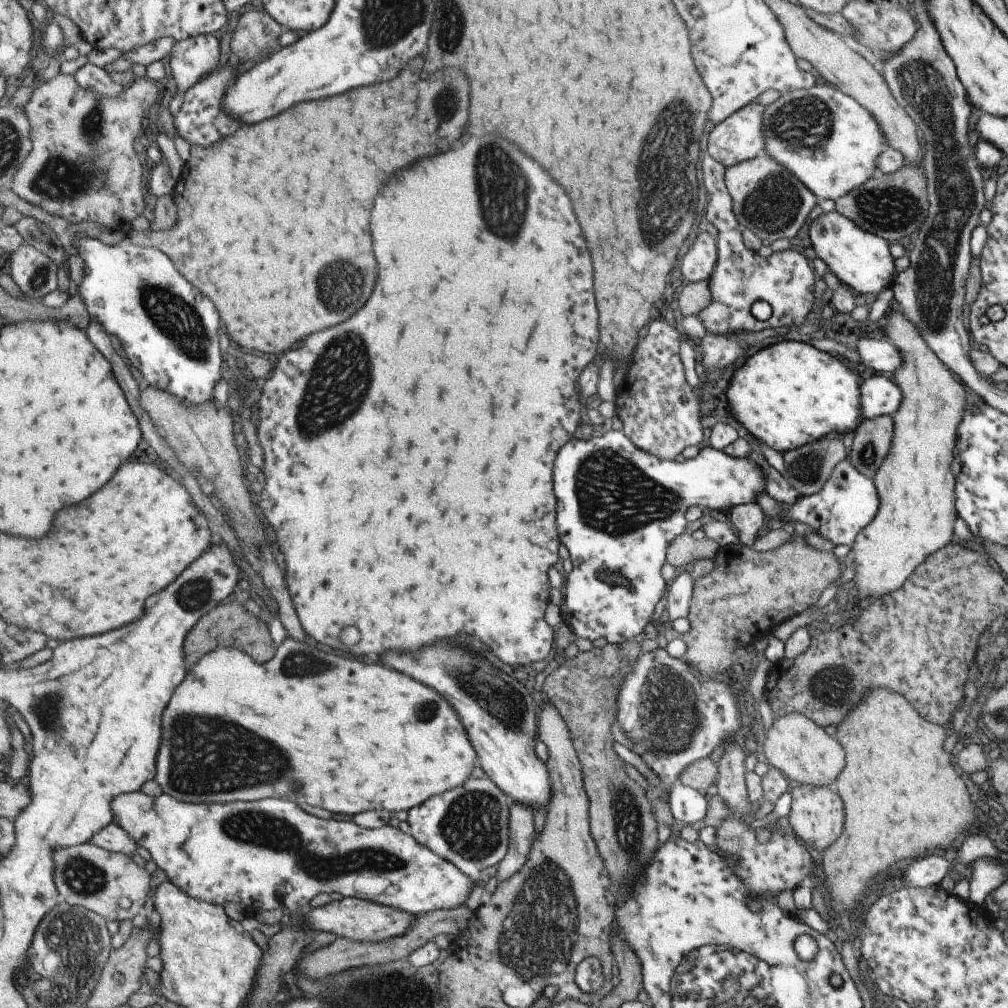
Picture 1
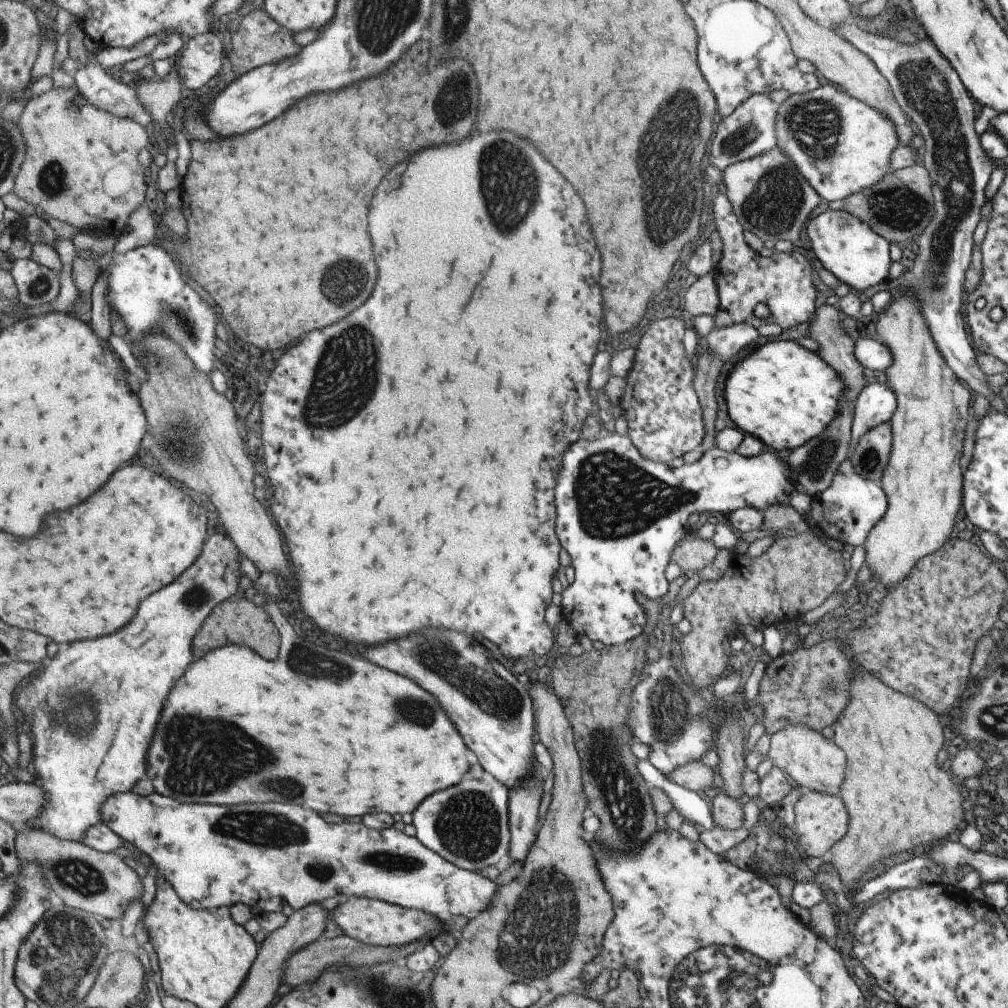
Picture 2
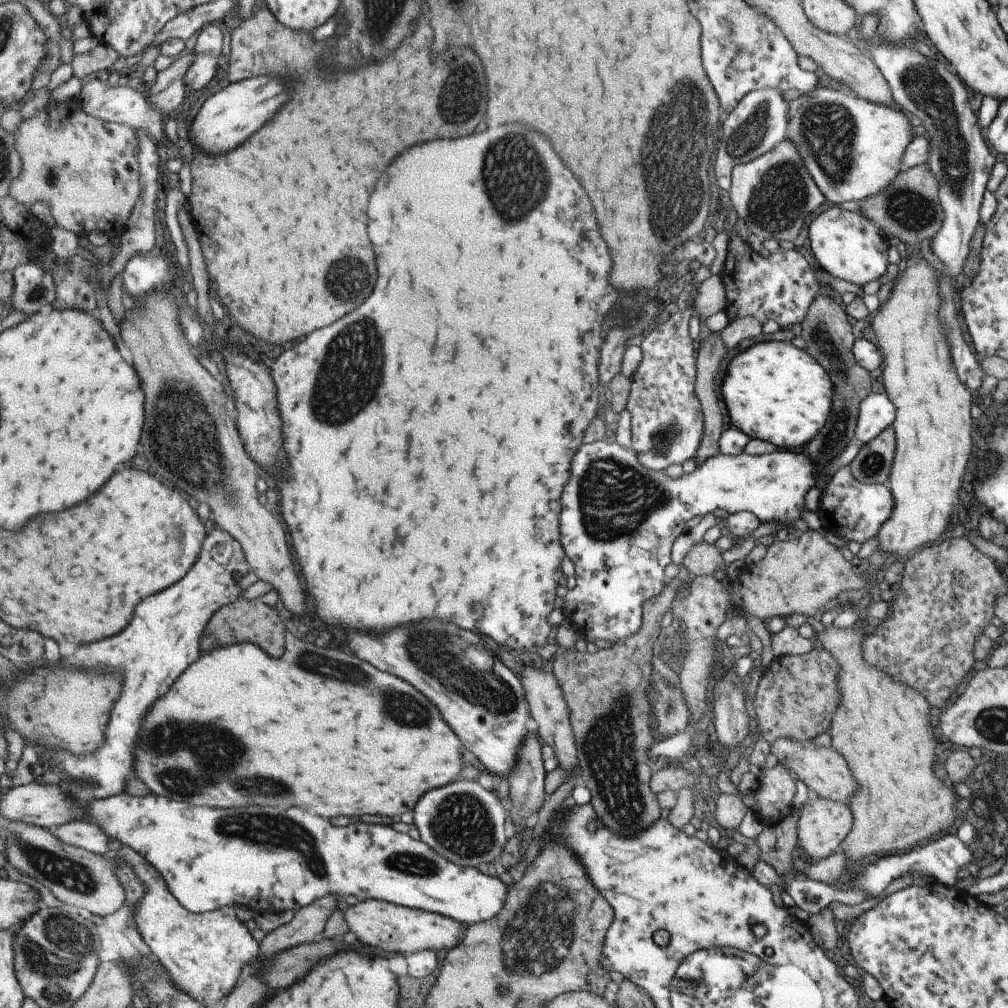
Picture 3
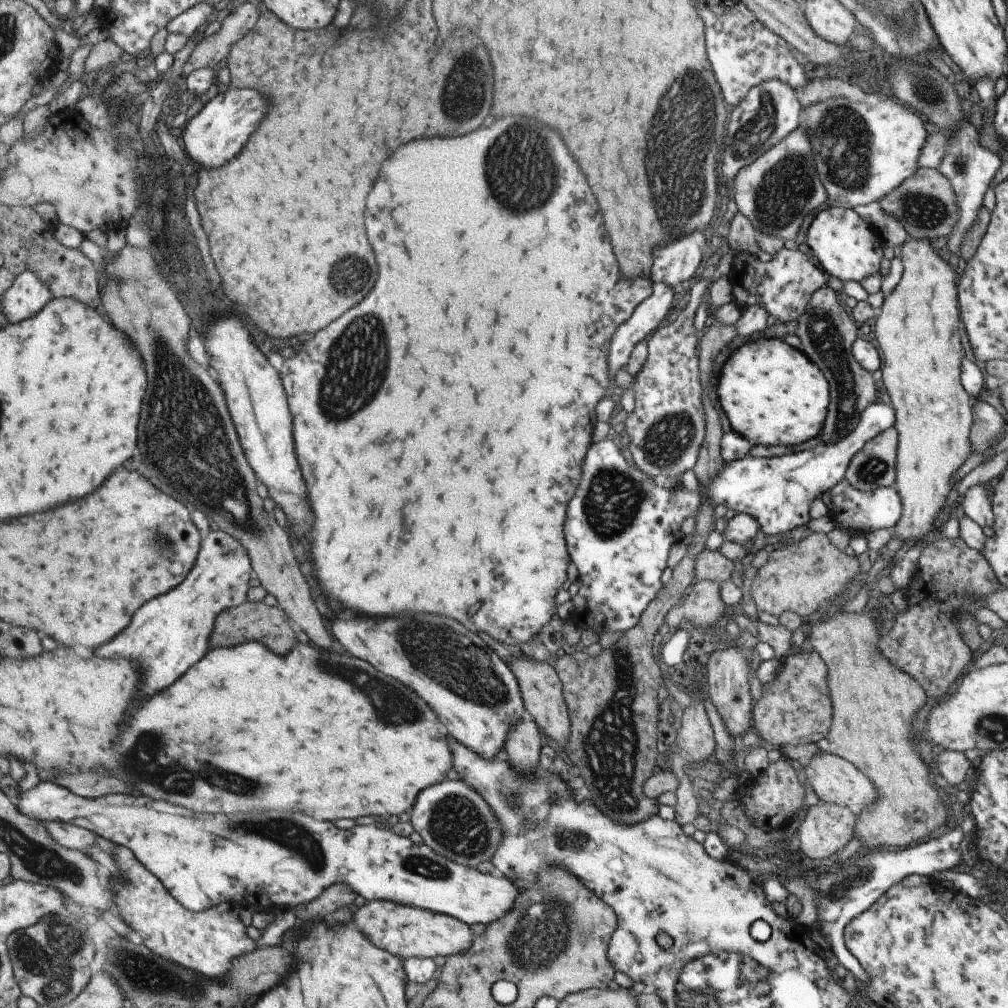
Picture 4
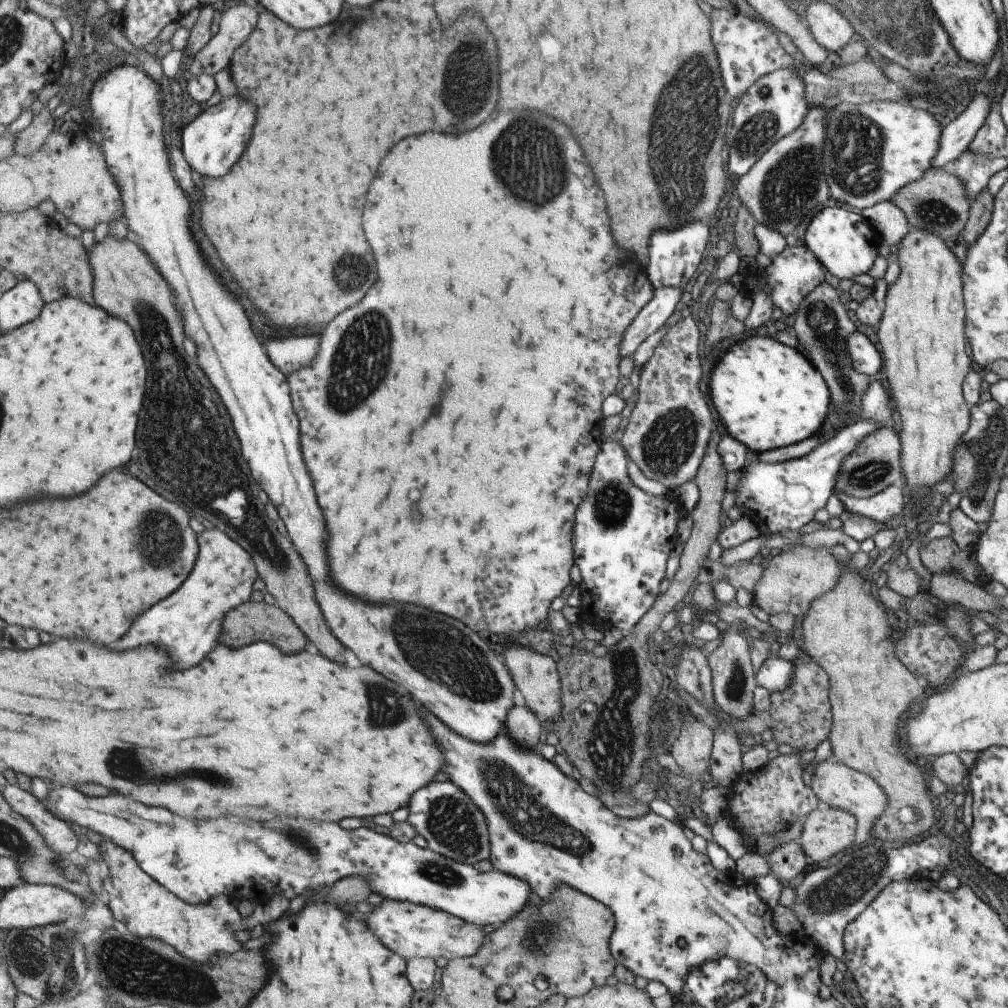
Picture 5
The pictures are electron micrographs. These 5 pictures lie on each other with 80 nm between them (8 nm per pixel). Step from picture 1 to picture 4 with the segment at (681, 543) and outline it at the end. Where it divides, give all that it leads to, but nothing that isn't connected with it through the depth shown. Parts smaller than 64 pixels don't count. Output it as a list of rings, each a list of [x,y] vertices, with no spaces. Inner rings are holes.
[[[704,548],[698,553],[694,562],[694,578],[697,581],[713,581],[722,585],[730,585],[730,576],[735,561],[723,557],[717,550],[715,552]]]

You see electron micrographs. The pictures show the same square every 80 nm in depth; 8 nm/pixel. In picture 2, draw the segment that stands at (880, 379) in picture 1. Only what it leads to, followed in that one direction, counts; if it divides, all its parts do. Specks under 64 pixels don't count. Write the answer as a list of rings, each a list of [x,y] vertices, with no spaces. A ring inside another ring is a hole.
[[[879,381],[863,387],[854,400],[854,415],[850,428],[847,459],[864,433],[878,424],[889,422],[895,407],[895,395],[886,383]]]

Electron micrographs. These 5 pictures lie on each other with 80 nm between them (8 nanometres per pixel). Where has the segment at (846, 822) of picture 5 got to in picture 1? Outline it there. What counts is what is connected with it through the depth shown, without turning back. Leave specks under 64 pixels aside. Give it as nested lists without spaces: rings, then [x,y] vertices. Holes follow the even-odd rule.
[[[797,785],[789,790],[791,804],[788,825],[802,844],[814,853],[823,852],[841,834],[844,825],[844,806],[834,789],[814,787],[813,785]]]

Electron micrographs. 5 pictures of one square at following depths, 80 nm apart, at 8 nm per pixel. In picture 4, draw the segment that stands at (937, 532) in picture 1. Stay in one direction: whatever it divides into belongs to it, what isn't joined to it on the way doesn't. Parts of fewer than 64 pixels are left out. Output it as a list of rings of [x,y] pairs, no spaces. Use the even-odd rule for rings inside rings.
[[[909,239],[901,244],[898,256],[902,262],[902,273],[899,282],[896,286],[885,296],[882,300],[882,307],[880,312],[874,318],[872,327],[874,328],[873,334],[875,340],[877,340],[877,346],[879,346],[879,353],[881,359],[881,382],[889,396],[890,406],[894,410],[894,427],[897,430],[898,441],[896,444],[896,463],[895,463],[895,484],[894,487],[898,492],[900,498],[900,505],[902,508],[899,520],[894,524],[892,530],[892,536],[897,535],[900,539],[905,539],[904,548],[909,547],[911,544],[918,540],[925,539],[928,535],[933,534],[936,527],[940,524],[936,519],[937,512],[945,501],[945,496],[949,488],[949,479],[951,475],[963,464],[967,455],[970,454],[970,443],[968,442],[970,434],[970,426],[972,425],[972,404],[970,402],[970,395],[962,387],[960,383],[960,366],[962,365],[962,359],[964,358],[963,348],[961,347],[961,340],[957,333],[957,324],[959,323],[960,316],[958,311],[958,300],[956,295],[956,282],[958,278],[958,268],[951,264],[947,259],[941,258],[937,251],[935,251],[929,240],[927,239]]]

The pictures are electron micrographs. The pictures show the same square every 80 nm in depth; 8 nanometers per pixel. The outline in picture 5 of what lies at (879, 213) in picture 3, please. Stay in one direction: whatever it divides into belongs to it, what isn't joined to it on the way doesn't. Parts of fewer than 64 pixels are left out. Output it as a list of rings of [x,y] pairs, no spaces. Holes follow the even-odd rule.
[[[945,168],[927,169],[918,181],[907,183],[896,194],[896,201],[893,204],[901,209],[909,228],[930,232],[944,240],[962,232],[966,225],[970,200],[966,197],[964,184]]]

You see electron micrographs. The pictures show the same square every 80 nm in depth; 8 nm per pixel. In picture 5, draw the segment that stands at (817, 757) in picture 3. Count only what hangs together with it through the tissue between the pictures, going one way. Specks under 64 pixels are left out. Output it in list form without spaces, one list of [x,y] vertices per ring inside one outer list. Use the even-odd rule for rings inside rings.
[[[833,758],[817,764],[811,776],[812,779],[809,787],[817,800],[819,800],[820,805],[835,807],[836,809],[847,811],[854,816],[856,820],[855,838],[853,838],[851,846],[861,846],[872,840],[870,834],[872,826],[878,817],[882,815],[887,804],[886,794],[879,788],[879,785],[865,773],[850,769]]]

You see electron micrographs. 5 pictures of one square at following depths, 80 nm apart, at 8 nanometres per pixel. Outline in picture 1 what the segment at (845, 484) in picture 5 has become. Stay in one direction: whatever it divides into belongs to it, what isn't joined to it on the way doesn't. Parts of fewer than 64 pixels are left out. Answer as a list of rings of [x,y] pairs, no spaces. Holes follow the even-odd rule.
[[[890,415],[861,421],[853,430],[849,462],[863,476],[872,479],[890,447],[893,423]]]

